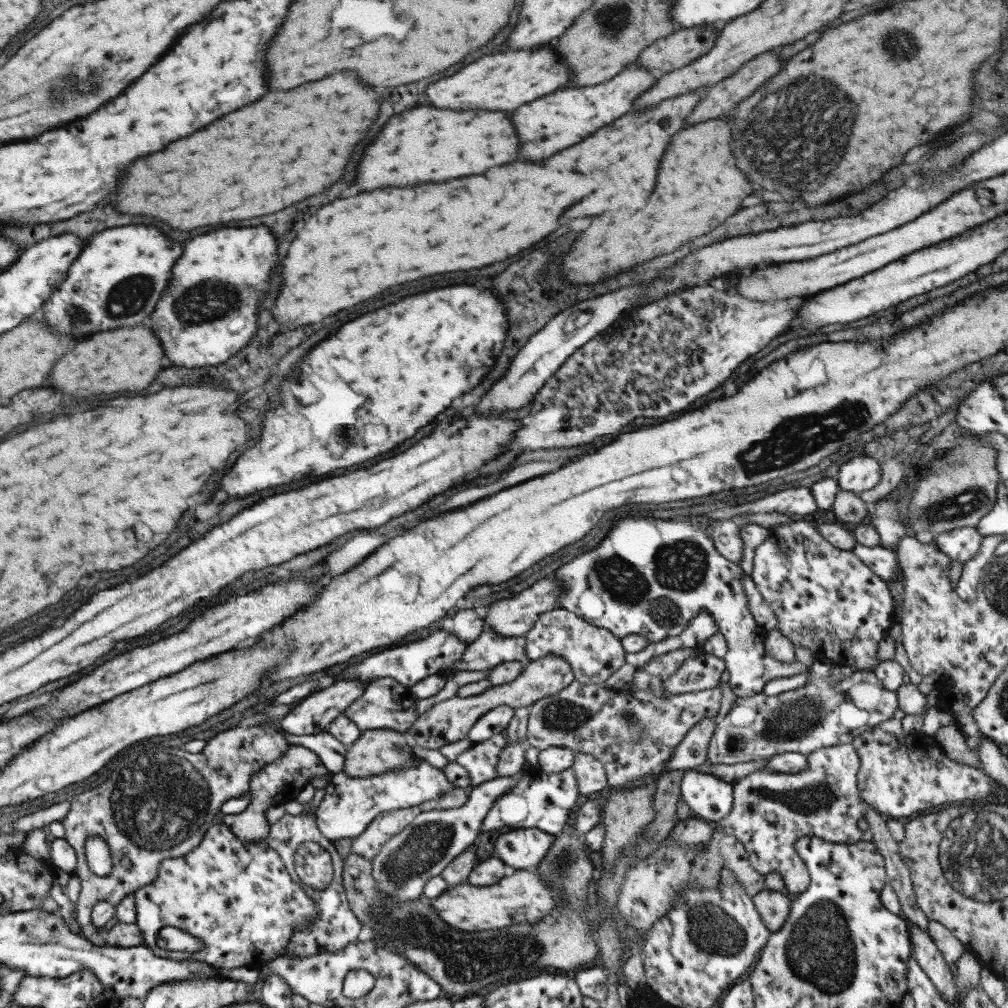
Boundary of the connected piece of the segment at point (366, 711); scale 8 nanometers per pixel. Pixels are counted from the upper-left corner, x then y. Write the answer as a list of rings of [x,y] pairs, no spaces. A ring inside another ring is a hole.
[[[389,677],[378,678],[367,683],[364,693],[356,698],[343,712],[362,732],[364,730],[391,729],[400,733],[407,731],[418,717],[415,712],[416,702],[404,696],[407,688]]]

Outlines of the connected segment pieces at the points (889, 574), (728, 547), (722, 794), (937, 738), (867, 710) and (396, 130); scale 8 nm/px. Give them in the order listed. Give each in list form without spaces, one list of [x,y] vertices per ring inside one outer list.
[[[855,543],[850,551],[886,583],[902,578],[902,570],[893,550],[880,547],[878,544],[868,547]]]
[[[708,520],[704,525],[713,548],[727,560],[739,565],[743,546],[738,531],[740,526],[733,520]]]
[[[687,769],[680,780],[679,797],[687,803],[694,818],[721,821],[732,807],[732,783]]]
[[[954,722],[940,727],[940,729],[934,733],[933,739],[951,760],[962,762],[973,768],[982,769],[978,756],[971,749],[968,749],[963,733]]]
[[[815,659],[809,669],[810,680],[805,686],[796,690],[789,690],[775,696],[764,696],[759,693],[737,697],[727,714],[714,726],[706,750],[706,763],[737,764],[737,762],[749,762],[749,760],[783,753],[799,753],[808,756],[817,748],[851,743],[867,728],[898,716],[895,692],[885,690],[872,671],[852,671],[847,678],[840,678],[838,682],[828,687],[828,666],[828,662]]]
[[[419,106],[411,110],[403,110],[381,128],[381,132],[375,136],[373,144],[365,148],[365,156],[359,162],[355,184],[359,190],[369,192],[373,188],[381,186],[413,186],[417,182],[443,182],[449,178],[461,178],[469,174],[485,172],[489,166],[499,166],[505,162],[515,160],[519,152],[519,140],[513,130],[511,120],[507,122],[505,112],[491,112],[491,110],[445,110],[445,108],[433,108],[433,106]]]

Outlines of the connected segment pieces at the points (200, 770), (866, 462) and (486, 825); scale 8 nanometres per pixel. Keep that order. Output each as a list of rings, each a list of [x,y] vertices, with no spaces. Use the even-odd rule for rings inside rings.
[[[269,723],[243,729],[237,726],[227,730],[219,729],[218,733],[206,741],[202,750],[195,754],[185,751],[182,746],[161,748],[161,744],[133,744],[133,748],[125,748],[125,752],[121,752],[121,766],[117,766],[97,788],[71,798],[67,815],[60,821],[65,830],[63,839],[73,848],[76,857],[76,868],[72,874],[80,891],[74,914],[81,934],[93,944],[107,945],[104,936],[99,934],[99,929],[88,921],[91,907],[99,901],[116,907],[125,895],[153,882],[161,860],[178,858],[193,851],[213,822],[215,814],[220,811],[220,806],[231,797],[247,793],[249,779],[253,774],[279,758],[289,745],[291,744],[286,743],[279,726]],[[89,837],[99,837],[109,847],[113,868],[105,876],[95,876],[89,872],[85,860],[85,839]]]
[[[879,456],[852,457],[838,468],[837,485],[840,490],[860,494],[871,490],[881,478]]]
[[[525,768],[525,774],[519,777],[507,792],[492,802],[490,809],[485,813],[481,831],[508,826],[511,829],[538,828],[542,832],[554,835],[565,826],[577,795],[576,778],[570,768],[556,773]]]

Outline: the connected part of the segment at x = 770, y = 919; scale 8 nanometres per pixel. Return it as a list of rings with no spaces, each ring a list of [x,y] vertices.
[[[761,890],[751,897],[754,909],[761,922],[770,932],[775,932],[785,922],[791,896],[786,892]]]

